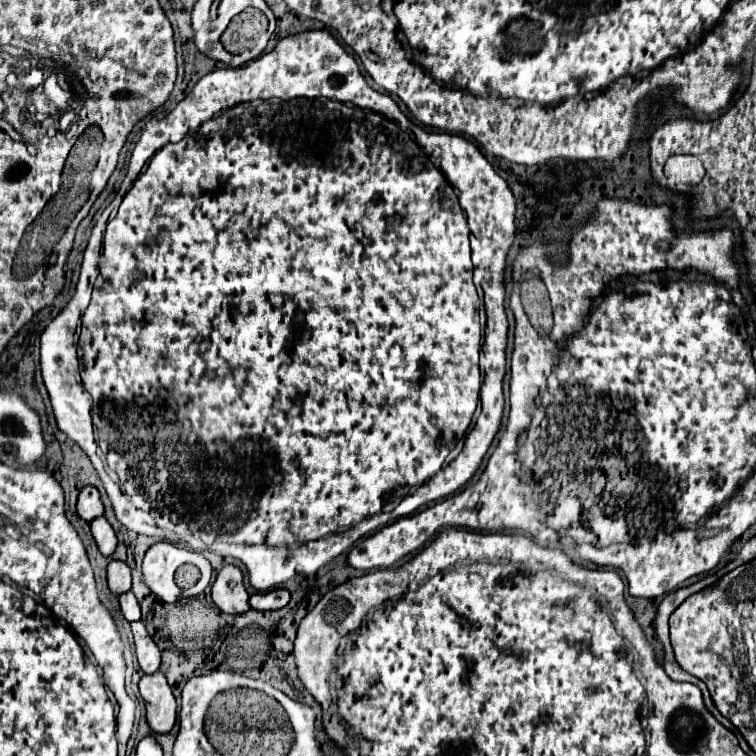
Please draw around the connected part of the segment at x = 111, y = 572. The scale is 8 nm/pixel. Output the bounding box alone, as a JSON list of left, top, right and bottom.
[107,560,131,596]

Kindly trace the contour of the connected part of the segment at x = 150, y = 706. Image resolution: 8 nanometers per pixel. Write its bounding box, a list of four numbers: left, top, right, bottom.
[139,672,177,734]

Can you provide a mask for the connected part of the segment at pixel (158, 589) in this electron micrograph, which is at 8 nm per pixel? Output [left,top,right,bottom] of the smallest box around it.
[143,542,211,602]

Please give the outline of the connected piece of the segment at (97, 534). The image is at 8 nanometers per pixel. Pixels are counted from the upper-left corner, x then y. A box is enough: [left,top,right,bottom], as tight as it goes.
[91,516,117,556]

